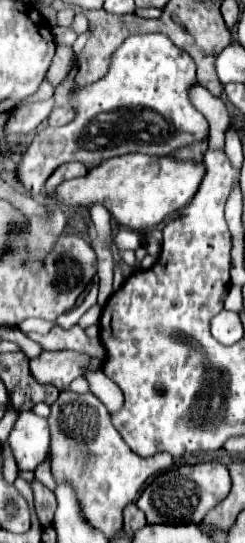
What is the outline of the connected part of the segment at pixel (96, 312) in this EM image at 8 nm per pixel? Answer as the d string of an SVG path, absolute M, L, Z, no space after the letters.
M96 304L92 310L88 310L82 318L80 318L80 326L86 330L88 326L92 326L92 324L98 324L98 320L100 320L100 314L102 314L102 308Z

